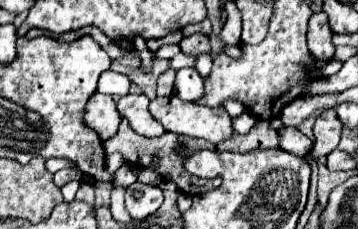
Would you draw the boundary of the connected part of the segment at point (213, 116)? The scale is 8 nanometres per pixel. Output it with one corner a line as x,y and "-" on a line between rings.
177,94
155,98
149,104
149,112
157,122
163,124
167,132
203,138
213,144
233,136
231,116
225,108
209,108
195,102
185,102

